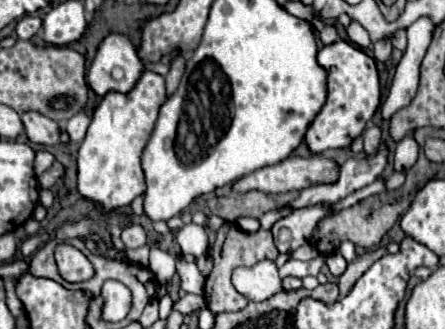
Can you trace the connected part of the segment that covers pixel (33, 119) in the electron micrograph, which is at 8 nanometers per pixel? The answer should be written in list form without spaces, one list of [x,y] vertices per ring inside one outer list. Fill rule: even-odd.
[[[26,112],[22,114],[22,122],[30,142],[42,144],[42,146],[52,146],[60,142],[60,126],[56,120],[46,118],[38,112]]]

